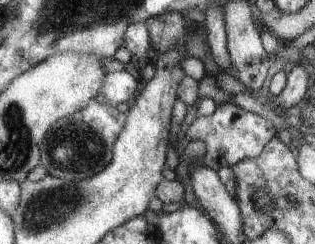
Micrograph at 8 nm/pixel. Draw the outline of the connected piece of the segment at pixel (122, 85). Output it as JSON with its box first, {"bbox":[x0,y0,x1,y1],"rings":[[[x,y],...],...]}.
{"bbox":[100,68,139,106],"rings":[[[136,68],[110,72],[104,78],[104,84],[101,85],[100,92],[106,96],[108,102],[113,106],[121,104],[121,102],[129,102],[137,92],[139,79]]]}

